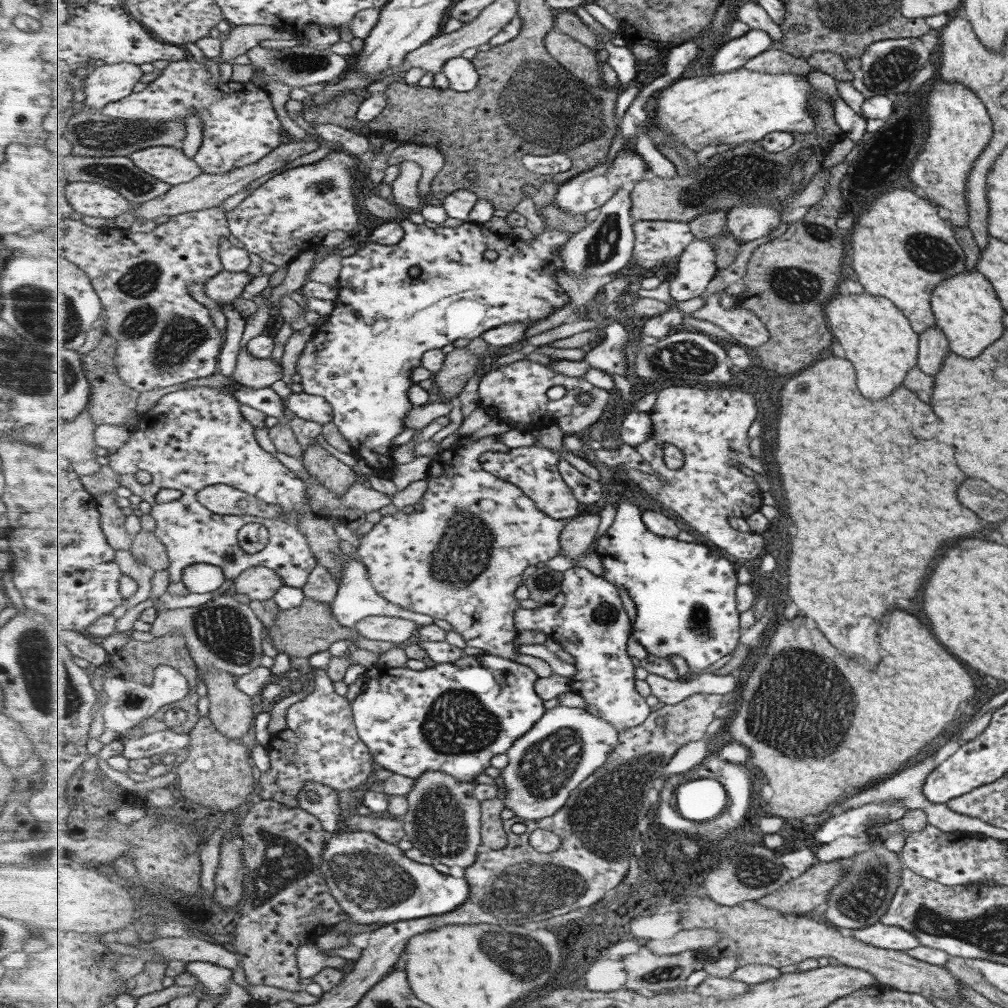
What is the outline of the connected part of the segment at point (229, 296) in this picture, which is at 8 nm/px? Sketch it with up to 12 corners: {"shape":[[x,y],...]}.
{"shape":[[222,271],[206,285],[207,295],[234,304],[253,280],[250,271]]}

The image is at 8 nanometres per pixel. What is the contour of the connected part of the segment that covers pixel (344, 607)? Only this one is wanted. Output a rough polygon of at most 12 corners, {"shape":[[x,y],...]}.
{"shape":[[365,563],[347,564],[335,614],[344,627],[372,615],[408,618],[422,626],[433,616],[381,595]]}

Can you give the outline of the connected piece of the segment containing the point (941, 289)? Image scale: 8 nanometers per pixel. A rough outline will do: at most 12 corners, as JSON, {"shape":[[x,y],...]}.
{"shape":[[966,271],[932,289],[936,325],[958,356],[1000,340],[1006,312]]}

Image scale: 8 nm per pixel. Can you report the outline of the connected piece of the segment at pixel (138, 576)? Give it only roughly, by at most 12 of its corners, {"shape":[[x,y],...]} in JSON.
{"shape":[[118,550],[117,562],[138,584],[126,608],[152,598],[156,569]]}

